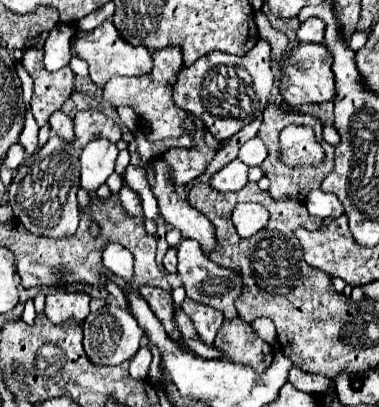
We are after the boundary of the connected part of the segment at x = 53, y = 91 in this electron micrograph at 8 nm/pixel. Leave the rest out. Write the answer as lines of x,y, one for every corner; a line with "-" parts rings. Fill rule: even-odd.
27,49
21,59
21,65
35,81
35,89
29,105
37,125
43,127
49,121
51,113
61,109
63,103
69,99
75,73
71,71
71,67
63,67
63,71
57,73
47,73
43,65
43,51
37,49

